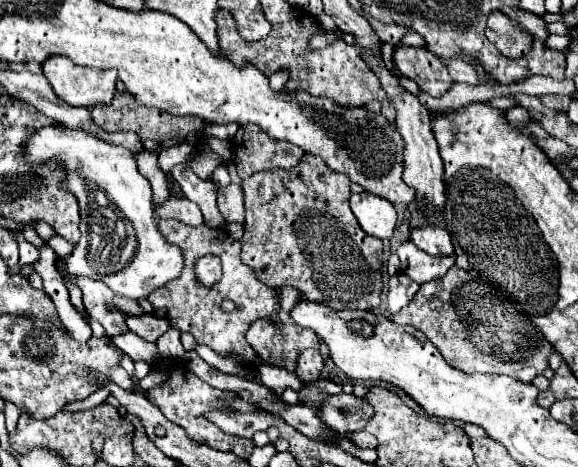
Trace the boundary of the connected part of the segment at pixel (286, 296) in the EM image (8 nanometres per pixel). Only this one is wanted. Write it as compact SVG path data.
M284 286L280 288L278 292L280 296L280 324L272 324L272 322L266 322L266 320L256 320L254 324L250 324L248 332L246 332L246 340L250 342L250 346L254 346L256 354L262 358L262 360L270 360L270 362L284 362L286 370L294 370L294 360L298 358L298 354L304 350L304 348L318 348L320 342L316 338L316 334L312 330L306 330L302 326L298 326L292 318L290 318L290 306L294 306L294 302L298 302L300 294L290 288L290 286Z

